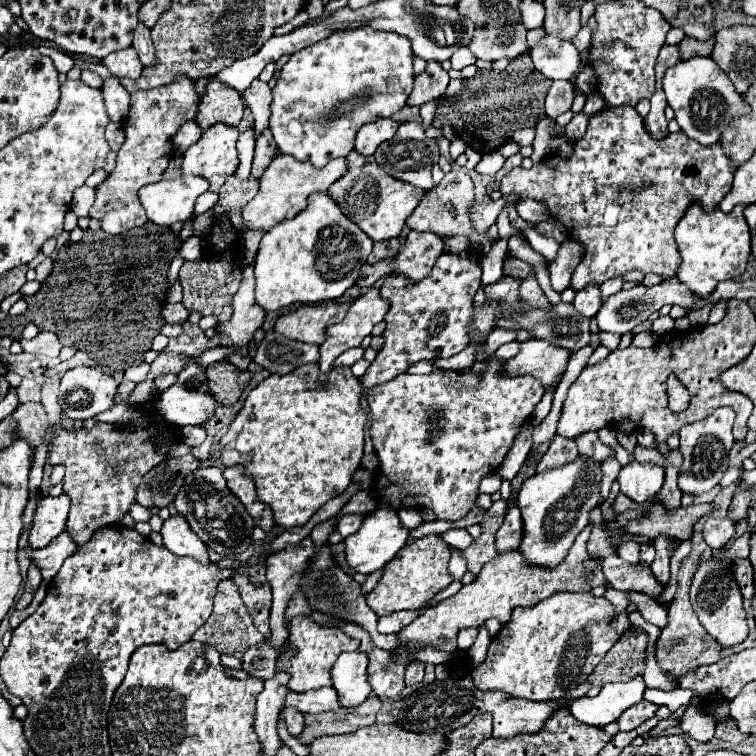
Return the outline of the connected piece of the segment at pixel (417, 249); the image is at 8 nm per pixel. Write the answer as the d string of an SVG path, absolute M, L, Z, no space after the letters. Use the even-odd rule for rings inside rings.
M411 230L403 249L396 256L379 260L377 264L361 266L357 284L363 288L371 288L383 276L395 272L409 276L411 282L423 280L433 270L441 252L443 252L443 240L437 234Z

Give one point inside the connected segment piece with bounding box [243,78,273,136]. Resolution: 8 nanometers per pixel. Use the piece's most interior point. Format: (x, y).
(258, 96)

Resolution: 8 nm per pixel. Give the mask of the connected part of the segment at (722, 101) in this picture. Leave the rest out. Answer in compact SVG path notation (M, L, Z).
M697 56L693 60L681 60L679 64L667 68L663 78L663 90L667 94L667 104L673 108L675 120L679 122L681 130L703 146L719 142L723 130L735 118L749 114L749 104L739 92L735 92L731 80L713 62L713 58Z

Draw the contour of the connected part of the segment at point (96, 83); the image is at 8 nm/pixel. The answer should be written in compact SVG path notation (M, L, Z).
M81 70L81 80L87 84L87 86L91 86L91 88L101 88L103 86L103 80L101 80L101 76L99 74L95 74L93 70Z

